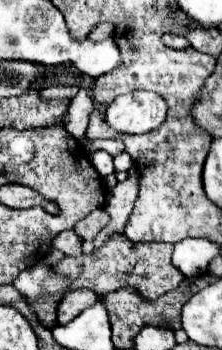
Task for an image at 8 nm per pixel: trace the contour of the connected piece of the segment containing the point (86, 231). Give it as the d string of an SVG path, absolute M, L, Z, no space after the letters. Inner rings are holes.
M98 208L98 210L90 212L86 218L82 218L74 226L74 232L84 240L84 244L82 244L84 254L90 254L92 252L92 240L106 226L106 222L108 222L108 214L102 212L102 208Z

